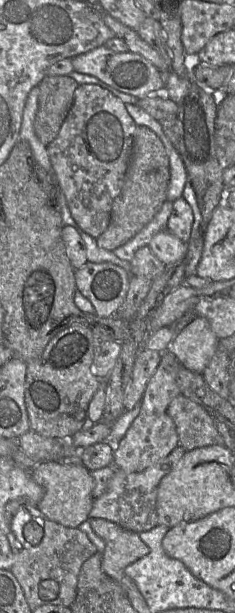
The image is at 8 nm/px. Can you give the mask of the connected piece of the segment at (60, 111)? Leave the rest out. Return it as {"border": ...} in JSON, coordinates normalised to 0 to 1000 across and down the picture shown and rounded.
{"border":[[[196,122],[162,137],[162,178],[145,212],[191,238],[238,225],[306,173],[332,140],[298,122]]]}

